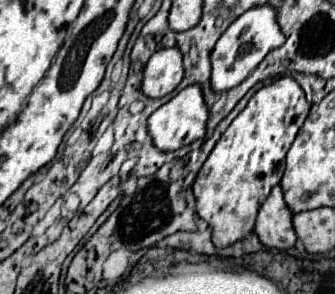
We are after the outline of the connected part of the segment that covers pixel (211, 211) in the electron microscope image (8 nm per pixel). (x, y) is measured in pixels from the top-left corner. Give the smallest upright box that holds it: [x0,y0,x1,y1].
[194,77,310,247]

